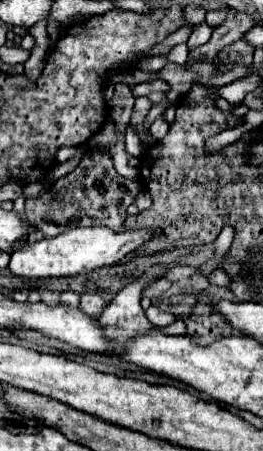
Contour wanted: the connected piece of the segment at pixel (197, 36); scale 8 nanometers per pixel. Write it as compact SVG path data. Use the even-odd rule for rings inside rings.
M207 23L197 25L197 27L193 29L187 45L189 45L189 49L195 49L195 47L199 47L199 45L205 45L205 43L209 41L209 37L211 37L211 27L209 27Z

